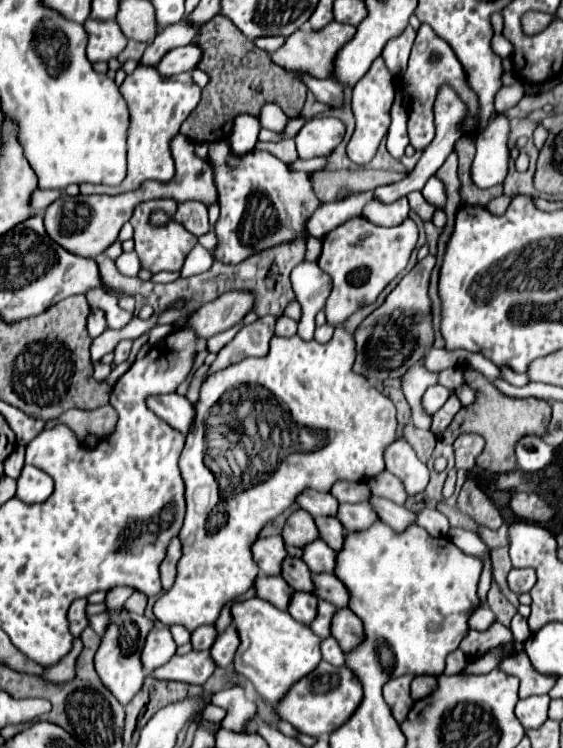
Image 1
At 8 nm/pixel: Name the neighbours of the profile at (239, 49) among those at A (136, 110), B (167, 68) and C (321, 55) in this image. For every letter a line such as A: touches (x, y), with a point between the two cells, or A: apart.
A: touches (191, 111)
B: touches (200, 54)
C: touches (282, 66)

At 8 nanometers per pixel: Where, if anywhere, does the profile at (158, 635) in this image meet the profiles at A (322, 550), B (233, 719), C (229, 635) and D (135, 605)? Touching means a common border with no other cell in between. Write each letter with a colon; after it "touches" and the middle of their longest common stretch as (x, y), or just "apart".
A: apart
B: apart
C: apart
D: apart

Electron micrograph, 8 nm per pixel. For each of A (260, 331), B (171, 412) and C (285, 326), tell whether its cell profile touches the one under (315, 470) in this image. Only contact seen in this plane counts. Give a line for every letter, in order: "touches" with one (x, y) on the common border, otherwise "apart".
A: touches (244, 358)
B: touches (192, 420)
C: touches (285, 336)

